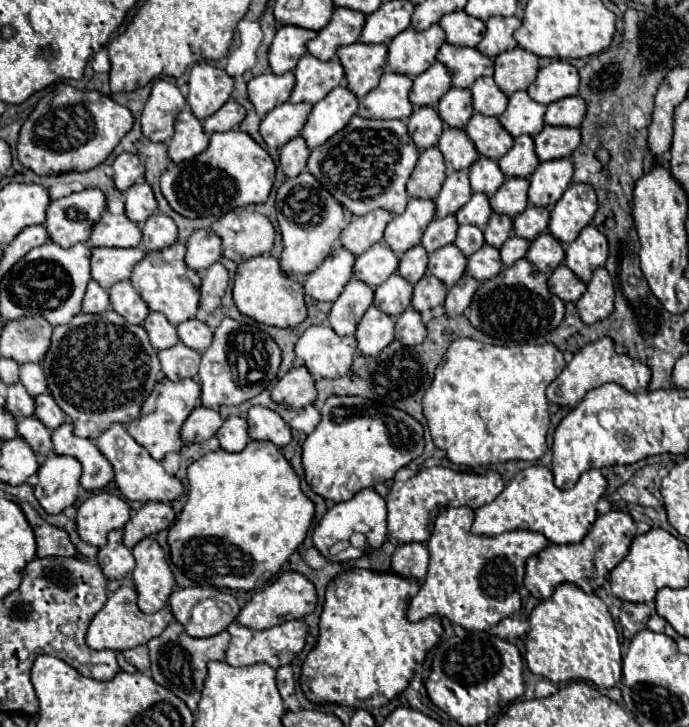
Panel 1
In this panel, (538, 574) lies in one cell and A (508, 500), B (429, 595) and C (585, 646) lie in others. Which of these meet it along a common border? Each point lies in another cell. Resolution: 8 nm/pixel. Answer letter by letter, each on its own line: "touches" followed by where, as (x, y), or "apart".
A: touches (577, 542)
B: touches (527, 560)
C: touches (571, 583)

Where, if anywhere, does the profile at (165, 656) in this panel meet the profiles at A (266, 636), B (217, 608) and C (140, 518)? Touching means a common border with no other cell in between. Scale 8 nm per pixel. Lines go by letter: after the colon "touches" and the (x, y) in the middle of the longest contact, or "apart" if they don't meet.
A: touches (227, 644)
B: touches (192, 635)
C: apart

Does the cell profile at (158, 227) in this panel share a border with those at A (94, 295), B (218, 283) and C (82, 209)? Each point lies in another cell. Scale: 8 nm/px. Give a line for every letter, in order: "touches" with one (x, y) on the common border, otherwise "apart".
A: apart
B: apart
C: apart

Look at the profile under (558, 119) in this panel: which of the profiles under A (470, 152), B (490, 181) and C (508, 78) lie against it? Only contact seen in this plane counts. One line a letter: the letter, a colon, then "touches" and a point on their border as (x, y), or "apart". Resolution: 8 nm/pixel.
A: apart
B: apart
C: apart

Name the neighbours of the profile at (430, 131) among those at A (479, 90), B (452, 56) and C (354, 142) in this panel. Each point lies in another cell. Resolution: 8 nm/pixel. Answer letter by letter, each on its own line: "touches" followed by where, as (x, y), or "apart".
A: apart
B: apart
C: touches (411, 137)

